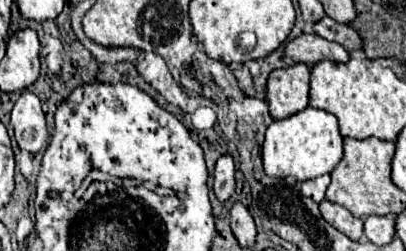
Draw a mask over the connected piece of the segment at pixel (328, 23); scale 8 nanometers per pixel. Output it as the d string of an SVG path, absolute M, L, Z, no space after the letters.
M323 17L319 23L315 23L315 33L327 41L335 41L335 43L343 45L349 53L363 49L363 41L361 41L359 33L355 29L351 29L349 25L333 21L331 17Z

